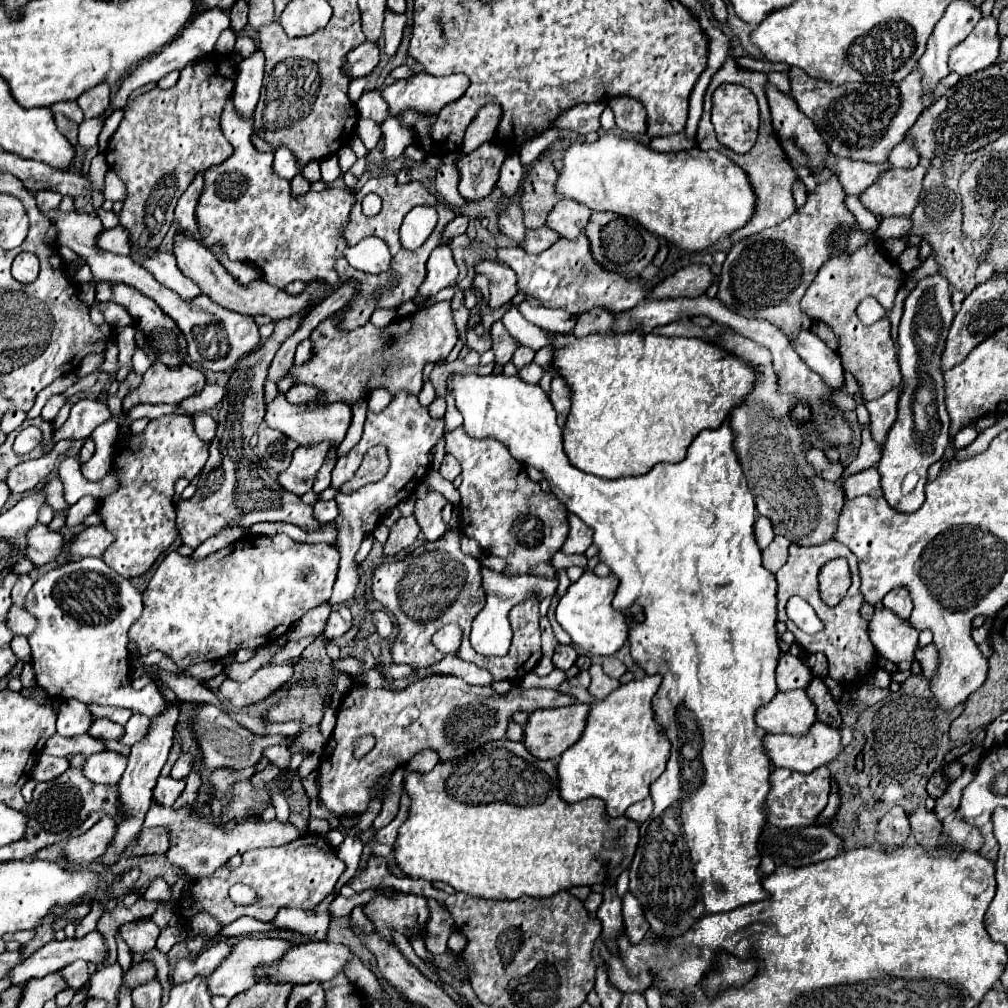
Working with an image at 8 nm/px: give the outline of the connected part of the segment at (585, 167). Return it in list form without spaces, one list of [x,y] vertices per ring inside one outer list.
[[[613,133],[599,137],[593,143],[573,143],[563,157],[563,171],[557,181],[557,191],[563,197],[587,205],[591,211],[613,211],[639,221],[649,233],[667,239],[685,251],[703,251],[717,243],[723,235],[731,235],[745,227],[753,215],[757,197],[747,173],[719,151],[703,151],[691,147],[677,153],[649,151],[647,145],[635,139],[623,139]]]

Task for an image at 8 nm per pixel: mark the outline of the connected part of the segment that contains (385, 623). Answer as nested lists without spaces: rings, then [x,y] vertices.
[[[373,611],[373,625],[375,625],[377,633],[379,633],[383,639],[391,637],[391,633],[393,633],[393,623],[391,623],[391,619],[389,619],[387,613],[383,613],[383,611]]]

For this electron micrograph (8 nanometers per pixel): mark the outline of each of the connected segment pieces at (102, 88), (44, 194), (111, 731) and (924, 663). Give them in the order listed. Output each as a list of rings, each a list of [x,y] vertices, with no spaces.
[[[97,85],[89,91],[85,91],[77,101],[84,113],[84,119],[100,117],[111,103],[109,95],[111,95],[111,89],[107,85]]]
[[[41,189],[35,193],[35,199],[37,199],[37,207],[45,213],[45,209],[53,209],[53,205],[59,205],[61,203],[61,193],[57,191],[49,191],[49,189]]]
[[[95,719],[89,729],[89,735],[95,739],[119,739],[123,735],[123,727],[109,719]]]
[[[933,643],[917,648],[917,661],[921,663],[923,675],[927,679],[933,679],[933,675],[937,671],[937,661],[939,661],[939,653]]]

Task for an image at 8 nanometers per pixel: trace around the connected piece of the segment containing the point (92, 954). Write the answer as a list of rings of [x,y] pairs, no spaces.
[[[91,931],[81,939],[65,939],[65,941],[49,941],[29,959],[21,961],[13,973],[9,973],[11,983],[27,983],[31,977],[45,977],[47,973],[61,971],[69,963],[83,959],[89,963],[101,965],[107,955],[105,937],[99,931]]]

